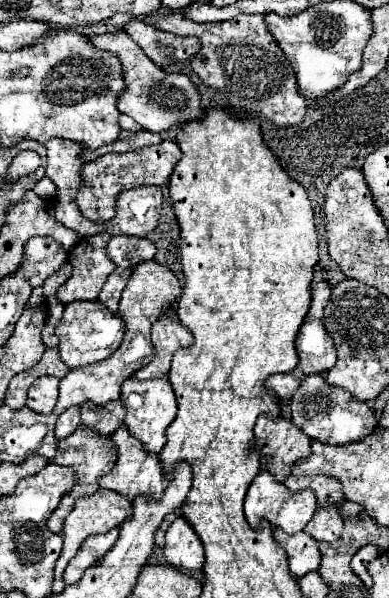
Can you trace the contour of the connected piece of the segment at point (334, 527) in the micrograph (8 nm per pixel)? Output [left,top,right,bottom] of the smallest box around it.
[303,505,343,541]

